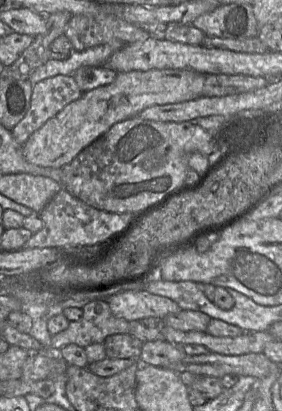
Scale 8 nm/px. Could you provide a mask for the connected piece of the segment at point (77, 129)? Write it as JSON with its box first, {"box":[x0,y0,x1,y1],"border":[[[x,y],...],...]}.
{"box":[22,70,212,168],"border":[[[149,70],[149,71],[130,71],[126,73],[118,73],[111,84],[101,86],[91,91],[83,93],[83,95],[78,100],[65,106],[57,115],[55,115],[53,118],[50,118],[42,127],[40,127],[33,134],[31,134],[30,137],[22,146],[23,156],[28,162],[37,166],[62,168],[64,165],[70,163],[85,147],[90,145],[93,141],[95,141],[102,134],[108,131],[114,124],[133,118],[137,116],[142,110],[151,106],[181,103],[184,101],[189,101],[201,97],[202,88],[205,83],[206,75],[212,75],[212,74],[200,74],[191,70]]]}

